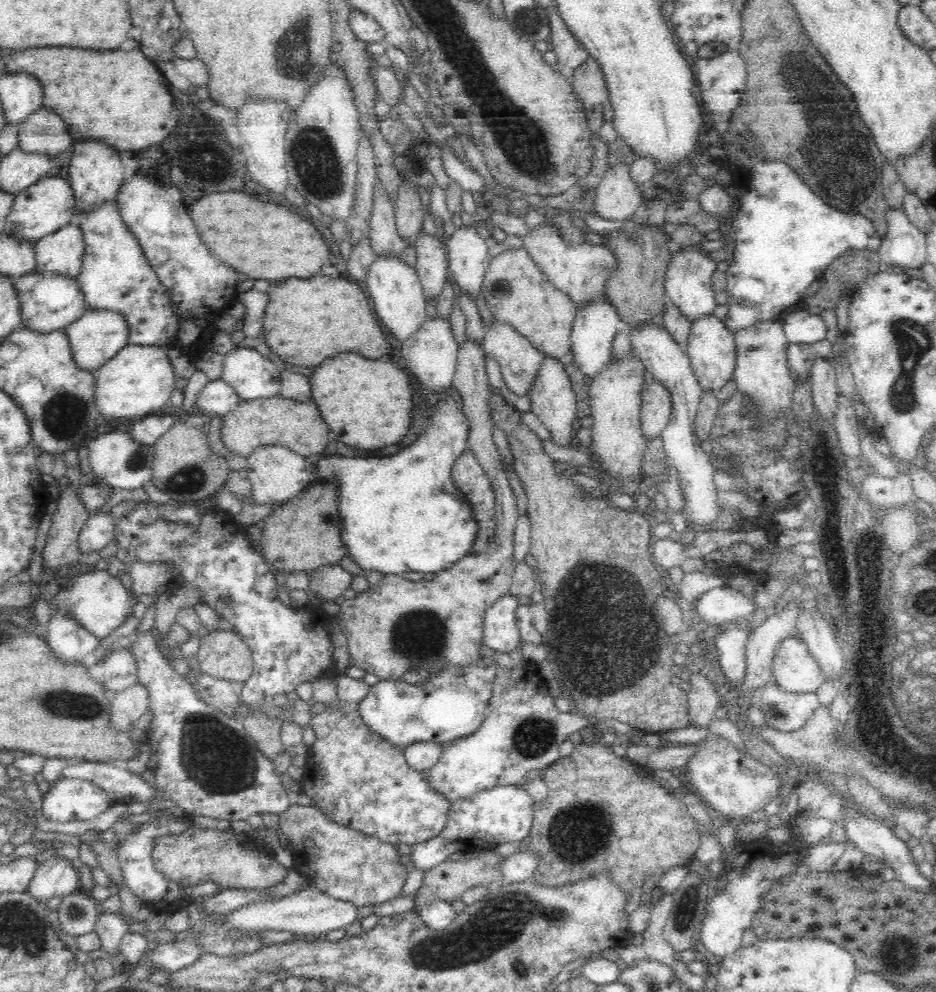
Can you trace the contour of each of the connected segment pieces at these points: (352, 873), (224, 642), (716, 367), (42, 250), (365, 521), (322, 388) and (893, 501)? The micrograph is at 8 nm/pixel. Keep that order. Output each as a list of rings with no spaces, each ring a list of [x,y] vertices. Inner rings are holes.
[[[291,806],[279,815],[280,831],[286,835],[290,848],[293,867],[308,879],[312,885],[318,887],[330,897],[348,901],[358,908],[370,904],[380,904],[401,895],[402,887],[406,882],[408,870],[400,861],[400,851],[395,845],[382,842],[380,839],[368,836],[363,832],[346,828],[328,820],[318,809],[311,806]]]
[[[216,629],[199,639],[195,666],[202,673],[228,680],[236,686],[254,672],[249,646],[236,631]]]
[[[713,313],[697,319],[691,322],[692,328],[690,328],[685,351],[689,356],[689,363],[700,388],[706,391],[714,391],[717,394],[722,385],[733,376],[737,349],[735,347],[735,336],[723,321]]]
[[[76,220],[34,243],[36,271],[74,278],[79,275],[86,245]]]
[[[452,386],[437,396],[432,423],[424,434],[408,448],[394,456],[382,458],[346,458],[328,456],[316,461],[318,481],[338,481],[338,510],[341,517],[342,541],[354,561],[365,572],[380,572],[383,576],[402,572],[438,573],[451,568],[458,560],[471,555],[479,532],[474,509],[452,481],[455,460],[466,450],[469,420],[463,412],[463,402]]]
[[[340,352],[336,356],[332,356],[330,360],[324,360],[314,374],[310,376],[310,384],[312,384],[311,397],[318,405],[320,415],[324,418],[324,422],[330,426],[330,430],[336,434],[336,438],[344,444],[348,444],[354,448],[364,448],[364,450],[372,450],[372,448],[382,448],[382,446],[390,446],[394,442],[398,442],[398,438],[402,438],[412,422],[414,410],[416,410],[416,402],[414,402],[415,385],[412,382],[412,375],[408,374],[406,368],[398,368],[390,362],[382,362],[382,360],[370,360],[364,356],[358,356],[354,352]]]
[[[874,471],[870,472],[867,474],[866,478],[861,481],[860,492],[858,493],[860,493],[860,497],[870,499],[872,506],[877,504],[885,509],[892,505],[912,503],[915,500],[911,478],[905,471],[902,471],[900,475],[895,476],[894,478],[884,478]]]

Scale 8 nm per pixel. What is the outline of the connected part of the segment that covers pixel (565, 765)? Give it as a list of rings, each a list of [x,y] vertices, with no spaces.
[[[576,738],[576,745],[574,746],[573,752],[567,757],[559,757],[556,762],[547,766],[543,779],[549,790],[547,797],[543,801],[535,804],[530,832],[528,832],[528,836],[522,840],[523,846],[518,850],[518,852],[536,851],[536,853],[538,853],[538,866],[536,866],[536,872],[534,872],[531,877],[534,883],[557,887],[566,883],[573,883],[574,881],[590,878],[592,875],[596,875],[598,871],[608,871],[610,876],[614,877],[614,881],[630,896],[630,891],[634,887],[649,883],[648,878],[650,876],[655,876],[656,882],[658,882],[661,875],[670,868],[680,865],[688,866],[694,859],[695,852],[701,842],[698,838],[699,832],[697,824],[688,813],[688,807],[682,803],[682,800],[674,796],[673,792],[668,792],[665,788],[662,788],[662,785],[652,780],[652,777],[647,774],[646,767],[630,761],[628,757],[616,755],[612,751],[611,742],[608,738],[592,745]]]

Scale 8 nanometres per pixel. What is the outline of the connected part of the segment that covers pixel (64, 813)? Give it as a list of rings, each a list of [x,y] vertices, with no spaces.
[[[60,777],[43,796],[42,816],[59,823],[91,820],[111,804],[98,785],[84,779]]]

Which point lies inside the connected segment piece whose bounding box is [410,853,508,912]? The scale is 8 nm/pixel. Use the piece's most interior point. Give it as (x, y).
(448, 880)

